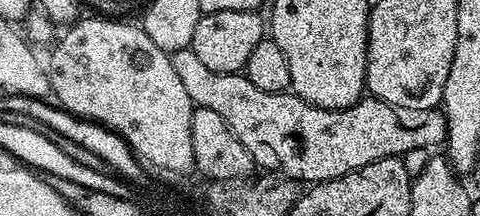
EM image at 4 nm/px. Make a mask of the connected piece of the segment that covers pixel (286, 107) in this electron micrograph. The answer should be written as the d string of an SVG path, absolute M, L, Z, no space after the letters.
M193 48L175 50L172 53L175 75L183 82L187 95L191 95L194 106L207 111L216 111L222 117L223 123L231 127L231 131L247 147L253 156L254 166L260 167L273 175L280 175L285 179L292 179L297 183L316 183L330 181L336 177L347 175L359 167L367 167L367 163L375 163L375 159L387 159L412 151L416 148L432 150L435 145L440 146L445 139L445 114L437 109L408 109L395 107L391 103L383 103L372 95L362 96L351 107L346 109L324 109L307 103L292 91L272 93L255 87L251 79L247 79L244 72L220 73L210 71L203 63L199 63L199 55L195 55Z

